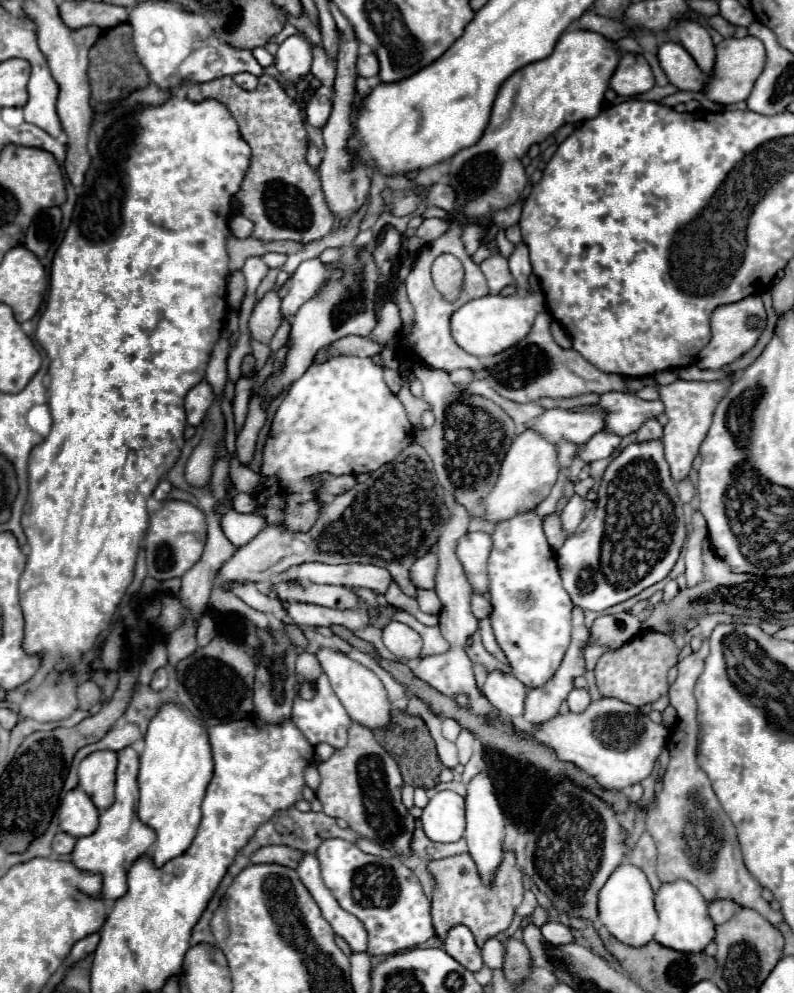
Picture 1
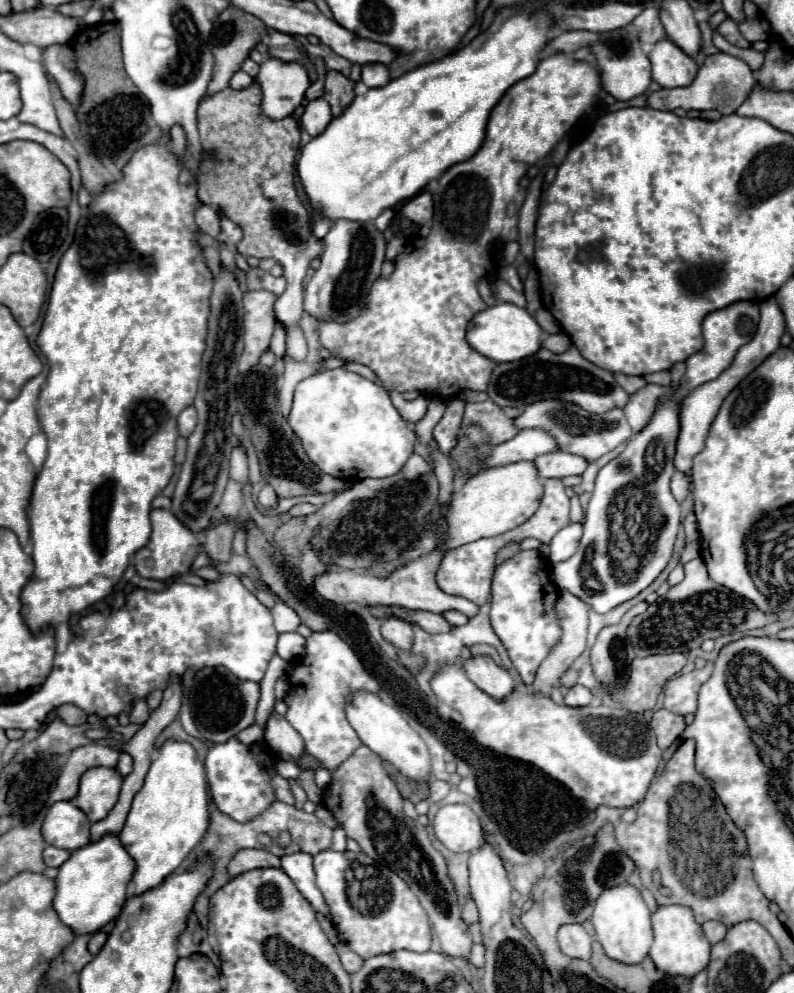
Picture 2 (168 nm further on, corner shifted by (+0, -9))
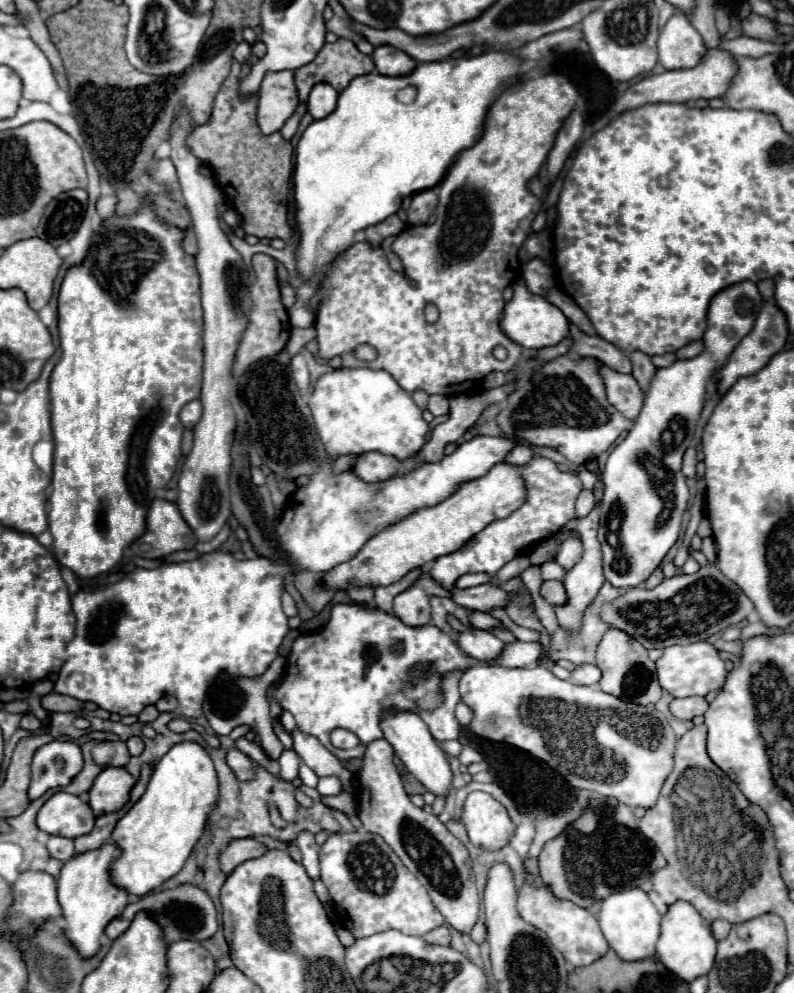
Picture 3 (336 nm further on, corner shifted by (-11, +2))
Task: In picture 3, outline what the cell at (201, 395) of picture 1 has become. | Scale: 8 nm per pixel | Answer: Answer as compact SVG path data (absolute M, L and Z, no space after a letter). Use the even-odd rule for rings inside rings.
M200 400L188 402L180 412L180 420L182 420L184 428L194 428L194 424L198 424L200 418L202 418L202 402Z

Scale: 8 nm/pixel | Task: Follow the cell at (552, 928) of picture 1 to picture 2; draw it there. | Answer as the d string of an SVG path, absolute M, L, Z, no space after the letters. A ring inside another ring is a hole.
M583 925L559 927L557 943L559 943L559 949L569 957L577 957L583 961L589 961L589 957L591 957L593 937L583 929Z

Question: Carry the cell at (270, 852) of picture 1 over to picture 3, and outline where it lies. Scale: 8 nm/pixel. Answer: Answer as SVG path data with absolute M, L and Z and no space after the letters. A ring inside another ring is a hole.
M242 838L242 840L232 840L226 846L226 852L222 852L220 856L220 866L226 874L230 874L236 866L240 866L242 862L250 860L250 858L258 858L264 856L268 852L268 846L254 840L254 838Z

